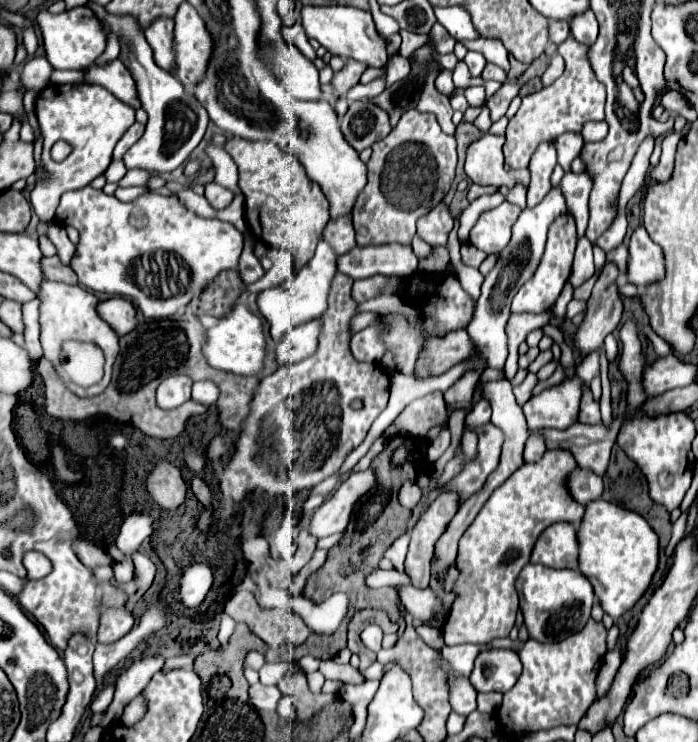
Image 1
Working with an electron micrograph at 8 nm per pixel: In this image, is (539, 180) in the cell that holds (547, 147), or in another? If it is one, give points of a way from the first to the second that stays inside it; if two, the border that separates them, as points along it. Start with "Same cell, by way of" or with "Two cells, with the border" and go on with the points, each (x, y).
Same cell, by way of (538, 164)

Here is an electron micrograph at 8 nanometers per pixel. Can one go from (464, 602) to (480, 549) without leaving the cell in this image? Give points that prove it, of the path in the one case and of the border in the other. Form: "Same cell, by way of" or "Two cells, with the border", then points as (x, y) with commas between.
Same cell, by way of (477, 576)

